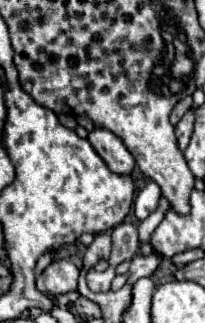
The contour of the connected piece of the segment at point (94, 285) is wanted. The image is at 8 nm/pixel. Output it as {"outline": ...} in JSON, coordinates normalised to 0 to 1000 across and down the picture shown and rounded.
{"outline":[[[527,827],[517,839],[468,839],[468,833],[439,833],[429,851],[420,851],[420,870],[429,870],[429,889],[449,901],[527,901],[537,895],[537,876],[556,864],[556,827]]]}

